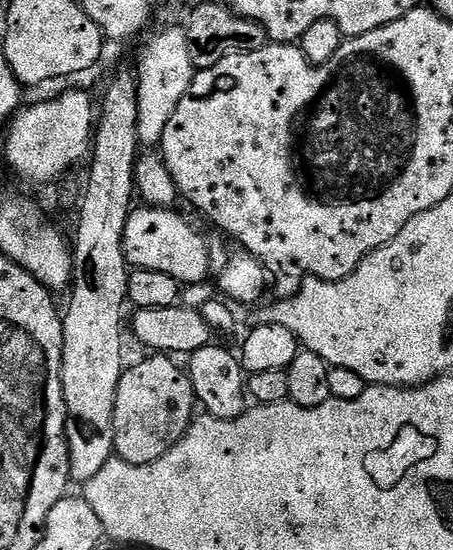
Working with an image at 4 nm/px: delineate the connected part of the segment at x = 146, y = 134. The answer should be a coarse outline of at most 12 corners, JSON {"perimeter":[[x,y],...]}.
{"perimeter":[[180,25],[155,35],[135,66],[137,136],[160,143],[194,73]]}

